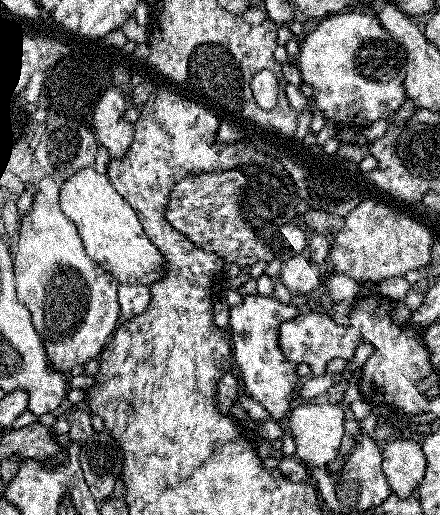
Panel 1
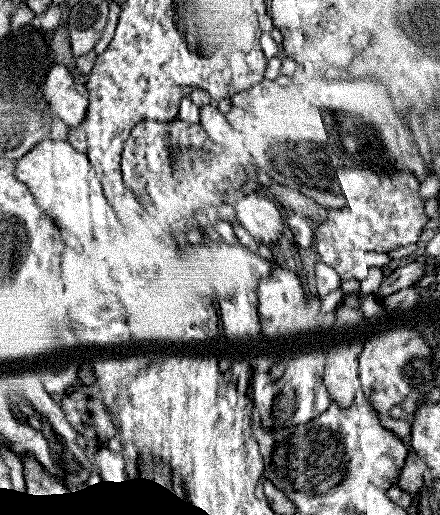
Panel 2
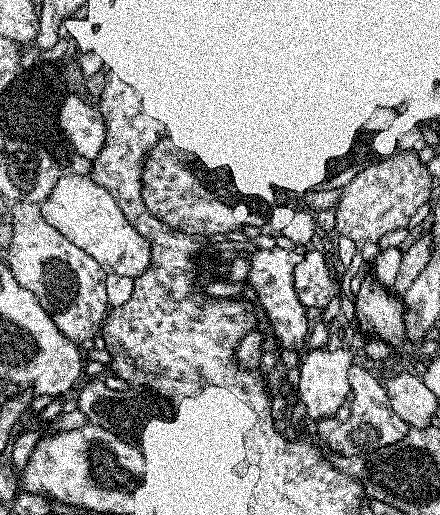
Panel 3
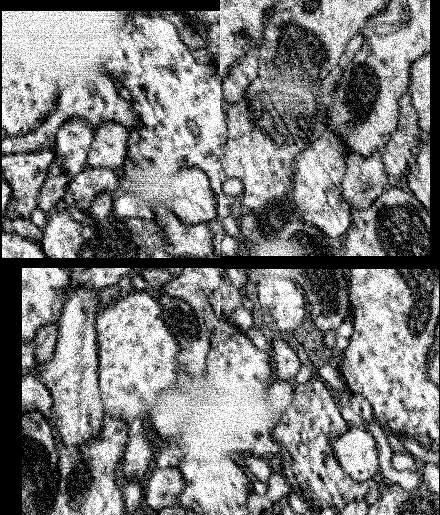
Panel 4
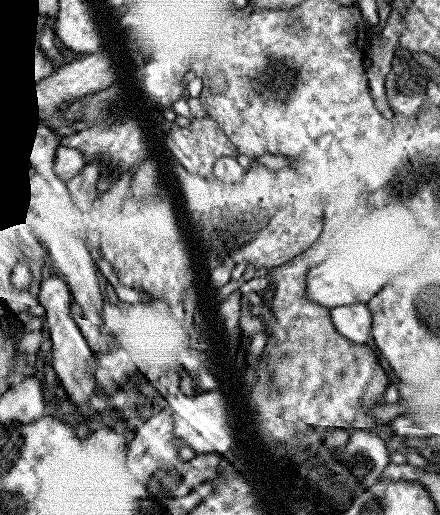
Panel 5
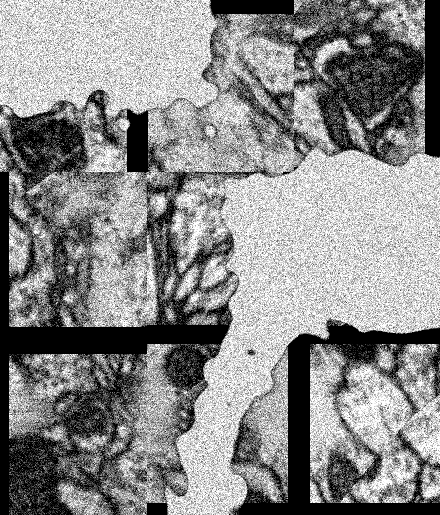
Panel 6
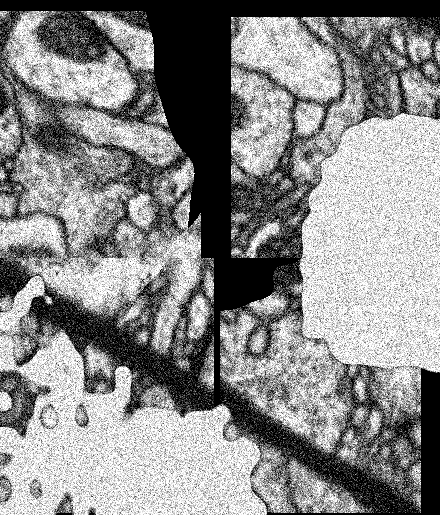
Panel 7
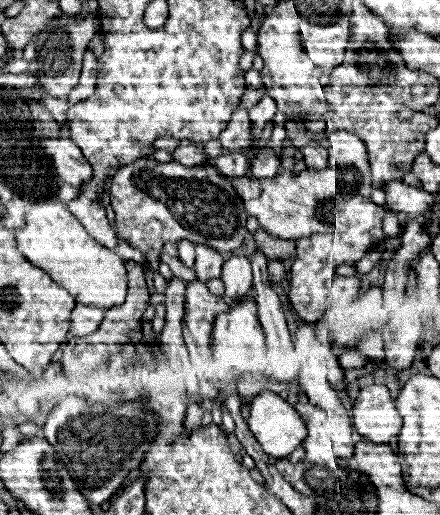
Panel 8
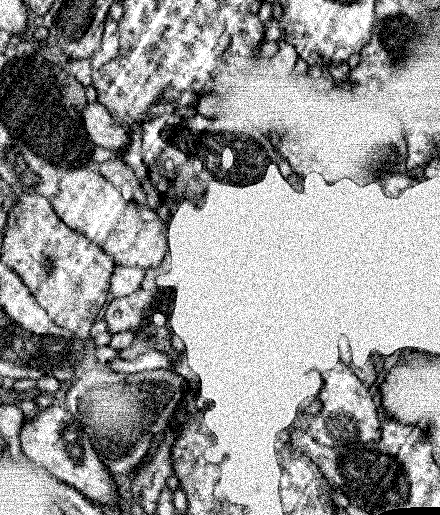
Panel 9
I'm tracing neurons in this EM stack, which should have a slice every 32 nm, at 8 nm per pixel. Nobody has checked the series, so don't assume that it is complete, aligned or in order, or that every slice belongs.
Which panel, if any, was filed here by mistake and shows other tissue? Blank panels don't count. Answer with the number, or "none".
4

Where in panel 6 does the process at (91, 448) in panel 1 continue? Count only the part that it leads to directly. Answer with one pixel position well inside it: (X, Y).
(374, 80)

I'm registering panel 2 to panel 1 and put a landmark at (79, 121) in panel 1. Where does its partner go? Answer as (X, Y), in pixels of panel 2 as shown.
(26, 102)

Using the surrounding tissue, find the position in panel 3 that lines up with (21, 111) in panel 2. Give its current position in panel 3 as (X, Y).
(35, 146)

